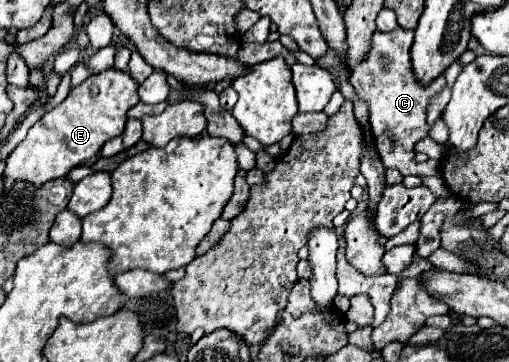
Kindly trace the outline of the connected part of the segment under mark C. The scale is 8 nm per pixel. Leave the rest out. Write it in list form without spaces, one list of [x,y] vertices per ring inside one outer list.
[[[397,28],[387,34],[375,32],[373,48],[367,54],[367,60],[363,60],[363,64],[359,64],[359,68],[351,72],[351,84],[355,84],[359,96],[363,96],[363,100],[367,100],[369,104],[369,126],[377,142],[377,150],[383,166],[397,168],[403,176],[407,174],[431,176],[431,174],[439,174],[439,162],[427,160],[423,164],[417,164],[413,156],[415,156],[415,142],[423,140],[429,132],[425,122],[427,106],[429,100],[441,94],[441,90],[445,88],[445,76],[441,74],[429,86],[419,86],[419,82],[413,78],[411,72],[411,58],[409,58],[411,44],[413,44],[411,30]]]

